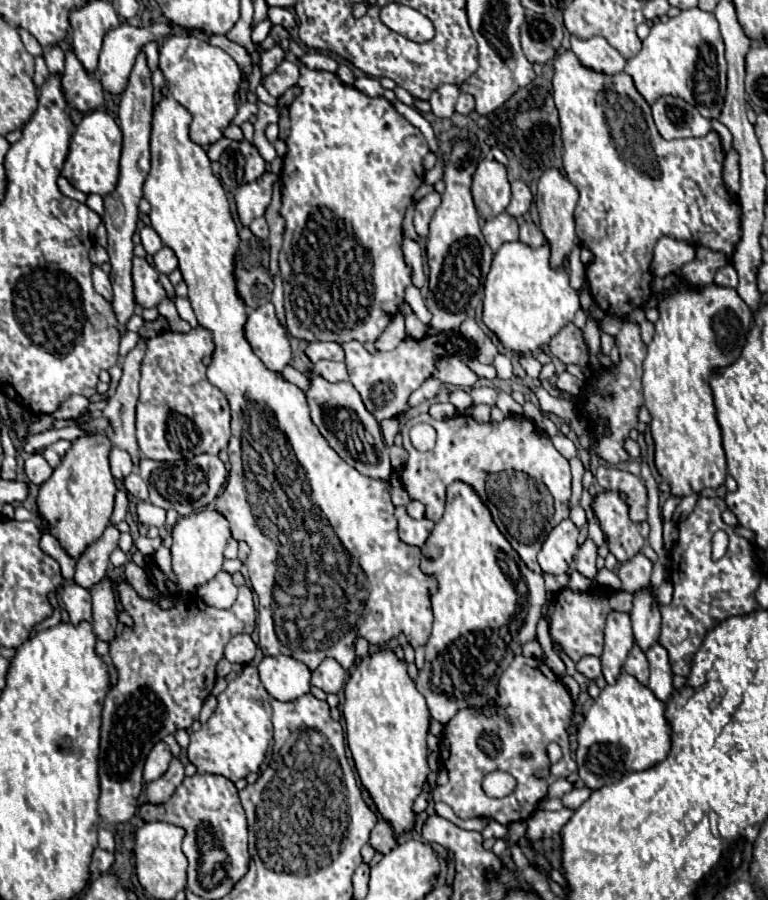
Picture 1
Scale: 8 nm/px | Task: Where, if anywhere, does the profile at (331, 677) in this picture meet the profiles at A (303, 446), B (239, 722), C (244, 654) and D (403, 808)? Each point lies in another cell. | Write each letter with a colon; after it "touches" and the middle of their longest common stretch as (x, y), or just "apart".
A: touches (334, 660)
B: apart
C: apart
D: touches (345, 681)

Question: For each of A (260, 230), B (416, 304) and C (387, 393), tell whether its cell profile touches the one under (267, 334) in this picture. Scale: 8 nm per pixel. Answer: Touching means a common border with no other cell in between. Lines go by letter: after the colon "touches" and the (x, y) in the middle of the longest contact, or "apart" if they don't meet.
A: apart
B: apart
C: apart

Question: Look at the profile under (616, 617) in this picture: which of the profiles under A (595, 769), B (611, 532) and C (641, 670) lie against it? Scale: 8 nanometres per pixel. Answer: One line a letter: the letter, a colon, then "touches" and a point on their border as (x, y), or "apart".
A: touches (616, 679)
B: apart
C: touches (627, 655)

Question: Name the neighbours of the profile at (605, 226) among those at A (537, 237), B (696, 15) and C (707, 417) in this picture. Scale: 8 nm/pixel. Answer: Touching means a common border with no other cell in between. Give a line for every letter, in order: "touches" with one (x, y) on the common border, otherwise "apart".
A: apart
B: touches (636, 87)
C: touches (650, 287)

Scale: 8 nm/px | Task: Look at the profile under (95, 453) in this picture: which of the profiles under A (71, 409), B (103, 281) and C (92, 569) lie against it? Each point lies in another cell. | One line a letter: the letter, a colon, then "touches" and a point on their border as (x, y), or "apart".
A: apart
B: apart
C: touches (94, 541)

